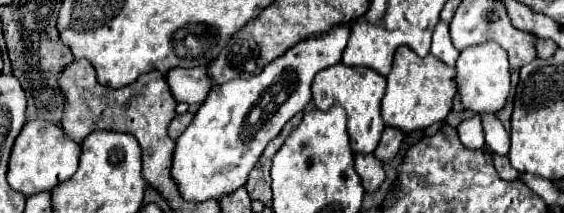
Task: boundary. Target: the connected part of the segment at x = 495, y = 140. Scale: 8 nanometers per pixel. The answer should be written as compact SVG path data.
M481 116L487 148L499 156L509 154L509 134L497 116Z

